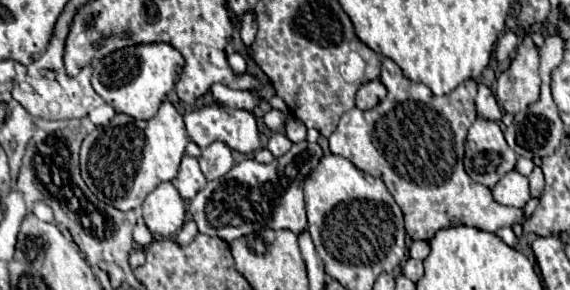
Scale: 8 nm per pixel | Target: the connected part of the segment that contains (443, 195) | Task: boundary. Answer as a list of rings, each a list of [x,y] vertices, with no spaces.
[[[392,59],[382,61],[380,81],[386,83],[386,89],[388,89],[386,99],[392,103],[392,109],[380,111],[380,105],[378,105],[370,111],[362,111],[356,107],[352,111],[346,111],[340,117],[336,131],[328,137],[328,143],[330,143],[328,147],[334,155],[350,159],[360,171],[372,177],[380,177],[386,183],[388,191],[392,193],[392,197],[396,199],[396,203],[400,205],[404,213],[408,237],[412,237],[414,241],[416,239],[430,241],[434,237],[434,231],[440,231],[442,227],[454,227],[458,223],[466,223],[470,227],[478,227],[486,231],[496,231],[500,227],[512,227],[514,223],[524,219],[522,209],[514,209],[514,207],[496,203],[492,199],[490,189],[472,181],[462,167],[466,131],[476,119],[474,99],[464,85],[456,87],[448,95],[436,97],[426,85],[408,81]]]

